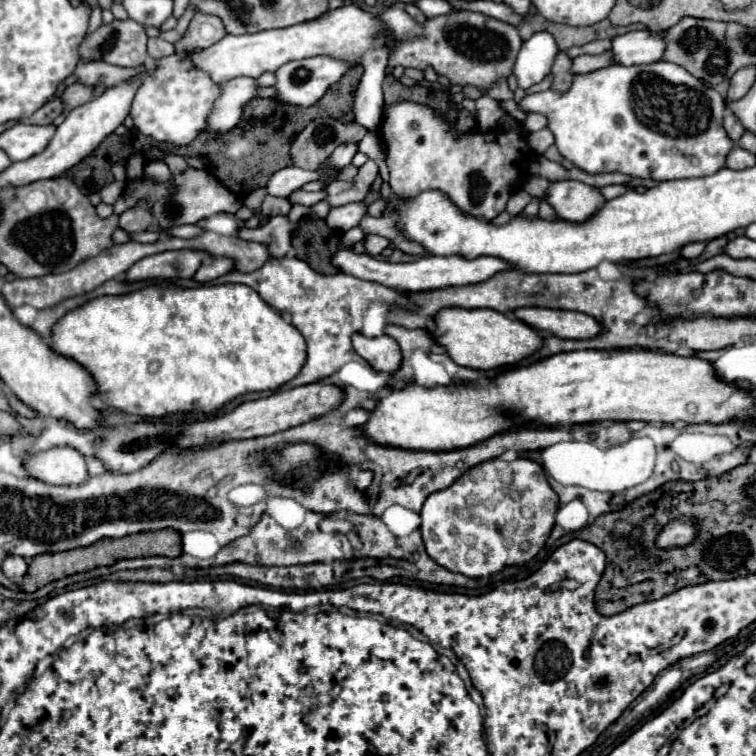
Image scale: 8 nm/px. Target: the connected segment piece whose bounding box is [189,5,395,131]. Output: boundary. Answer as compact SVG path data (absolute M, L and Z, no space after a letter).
M345 5L327 11L317 19L311 19L309 23L299 23L285 29L259 31L253 35L227 35L209 49L203 49L201 53L191 53L189 61L197 69L203 69L215 83L225 83L241 75L259 77L265 71L277 71L277 67L285 65L287 61L307 59L317 55L329 55L349 65L361 63L365 67L365 73L355 93L353 115L355 115L355 123L359 123L369 131L375 131L377 123L381 123L381 111L385 105L381 85L387 73L387 63L393 43L395 43L393 33L385 29L385 23L377 15L361 9L359 5Z

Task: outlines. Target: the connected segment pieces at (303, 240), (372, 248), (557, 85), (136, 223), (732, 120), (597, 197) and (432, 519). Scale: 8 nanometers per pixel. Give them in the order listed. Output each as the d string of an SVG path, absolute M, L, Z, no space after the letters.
M303 221L293 235L293 247L297 249L297 257L305 259L309 267L317 273L333 275L339 269L331 265L331 255L341 245L341 231L331 231L325 221Z
M367 235L367 237L365 237L367 253L373 255L373 257L381 255L381 251L383 251L387 245L389 245L389 241L387 241L385 237L381 237L381 235Z
M559 51L557 57L555 57L555 63L553 63L553 69L551 69L551 75L553 75L551 89L553 91L565 93L571 87L573 77L575 77L571 67L573 67L573 59L565 51Z
M137 205L125 213L119 215L119 227L127 233L135 233L135 231L145 231L153 221L151 211L145 209L145 205Z
M727 111L725 113L725 131L729 133L729 137L733 139L733 141L737 141L741 135L743 135L743 125L741 125L741 121L731 113L731 111Z
M555 181L545 193L545 201L555 209L561 219L581 223L605 203L603 195L581 181Z
M491 459L471 467L447 489L427 497L421 509L421 535L427 553L449 571L487 577L505 565L533 559L545 545L559 509L543 467L531 459Z

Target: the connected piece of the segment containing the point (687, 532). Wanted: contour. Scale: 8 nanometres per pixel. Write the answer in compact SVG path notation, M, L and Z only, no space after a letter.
M691 519L671 521L659 535L659 547L685 547L683 543L693 543L693 535L697 533L695 523Z

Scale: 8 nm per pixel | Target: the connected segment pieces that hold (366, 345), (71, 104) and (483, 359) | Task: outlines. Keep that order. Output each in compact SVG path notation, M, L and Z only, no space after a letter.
M361 333L353 335L355 351L377 371L395 371L401 365L401 349L397 341L389 335L379 335L367 339Z
M79 83L69 85L69 87L61 93L61 97L59 97L61 103L63 103L63 111L71 111L71 109L87 103L87 101L89 101L89 93L91 93L89 87L83 87L83 85L79 85Z
M461 307L441 309L433 317L433 329L429 331L429 335L433 337L435 343L445 347L447 355L457 365L471 369L495 369L515 365L521 359L535 353L543 343L541 333L521 323L519 319L509 319L493 309L461 309Z

